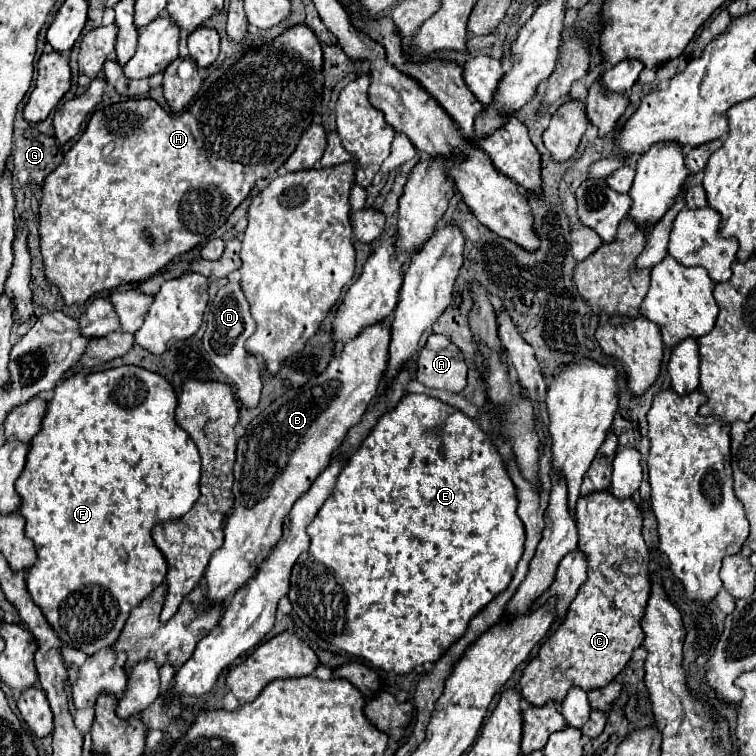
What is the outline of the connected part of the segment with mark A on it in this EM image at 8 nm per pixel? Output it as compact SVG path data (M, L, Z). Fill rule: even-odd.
M428 335L426 345L418 353L416 379L430 389L446 389L450 393L460 393L466 387L466 363L460 349L444 335Z

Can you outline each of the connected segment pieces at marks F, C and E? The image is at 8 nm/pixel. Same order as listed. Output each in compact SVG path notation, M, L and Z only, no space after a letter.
M124 365L124 367L116 367L116 369L108 369L108 371L90 373L90 375L72 375L68 379L64 379L60 385L56 385L54 397L52 397L52 401L48 401L46 415L42 419L42 429L32 439L30 453L26 457L26 467L16 481L16 491L22 497L20 513L26 519L26 535L34 541L36 553L38 553L34 567L28 569L28 577L26 577L28 593L30 593L32 601L42 609L44 617L48 619L48 623L52 625L56 635L64 643L84 651L86 655L94 655L96 651L110 647L122 633L122 627L124 627L130 611L134 607L138 607L164 581L168 567L166 567L164 555L152 543L152 537L150 537L152 527L158 523L164 523L164 521L180 519L182 515L186 515L192 509L192 505L200 497L200 493L198 493L200 455L198 455L194 441L188 437L188 433L178 427L176 417L174 417L176 407L178 407L178 399L176 399L172 385L166 381L166 377L162 377L154 371L136 367L136 365Z
M608 433L584 475L584 497L576 503L576 523L580 535L578 547L586 553L588 573L592 575L588 575L576 599L570 603L564 621L548 635L538 655L526 665L520 677L522 697L530 705L544 705L546 701L560 703L572 685L580 685L586 691L608 685L630 661L632 651L644 641L642 617L652 589L648 567L650 553L642 539L642 513L632 497L618 499L612 497L610 491L602 491L610 487L616 449L618 437L616 433Z
M426 393L404 395L394 409L390 409L378 419L378 423L362 441L358 451L350 455L348 465L342 469L338 477L334 493L324 501L314 521L306 527L312 545L296 561L294 575L290 579L288 595L294 605L294 611L324 641L332 643L342 651L366 659L376 669L408 673L416 665L438 661L444 655L444 649L448 649L448 645L454 645L466 633L470 619L476 613L480 613L480 609L484 609L484 605L488 605L492 597L502 593L512 581L512 575L524 551L524 525L520 525L520 517L516 513L516 499L516 485L508 475L506 461L472 417Z

